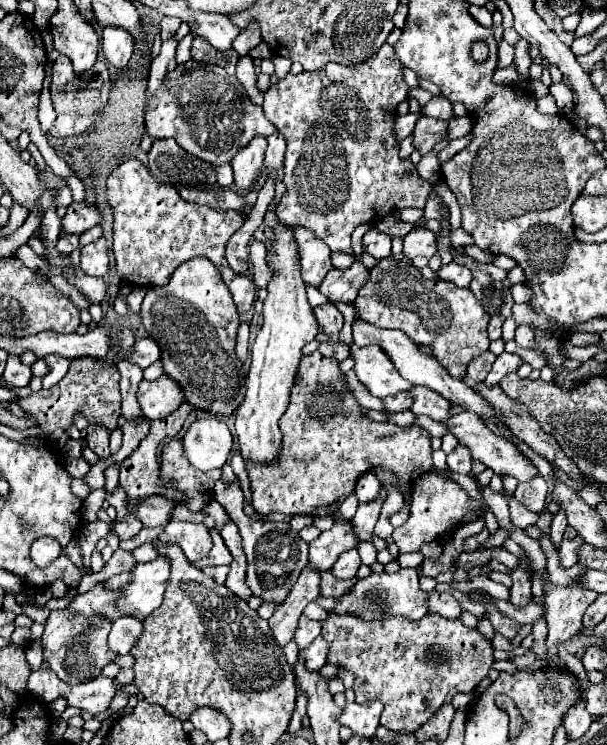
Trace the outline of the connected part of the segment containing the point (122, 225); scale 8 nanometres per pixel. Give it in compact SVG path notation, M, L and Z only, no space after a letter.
M136 159L122 163L110 173L108 201L114 209L114 255L120 279L140 287L166 285L178 265L194 257L208 257L222 273L224 283L234 297L236 309L246 313L254 307L254 281L246 275L234 273L224 257L228 239L244 223L238 211L216 211L182 201L176 189L160 185Z

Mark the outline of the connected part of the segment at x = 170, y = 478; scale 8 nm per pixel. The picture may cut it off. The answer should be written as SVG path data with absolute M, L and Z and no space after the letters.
M174 437L170 443L164 445L162 451L162 465L160 465L160 477L166 487L180 489L186 495L184 505L190 511L200 511L202 505L210 503L214 499L214 485L218 477L222 475L220 469L214 471L198 471L182 453L182 441Z

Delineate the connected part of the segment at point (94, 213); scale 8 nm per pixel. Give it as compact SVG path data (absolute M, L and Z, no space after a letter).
M70 203L66 217L62 219L62 231L64 233L84 233L92 229L94 225L102 223L102 211L96 205L82 203Z

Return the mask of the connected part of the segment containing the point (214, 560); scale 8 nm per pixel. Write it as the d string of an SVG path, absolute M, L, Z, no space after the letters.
M210 529L210 537L212 537L212 549L206 557L198 560L194 565L201 569L207 565L209 566L218 566L218 565L230 565L232 561L232 555L228 551L228 547L224 545L220 533L216 529Z

